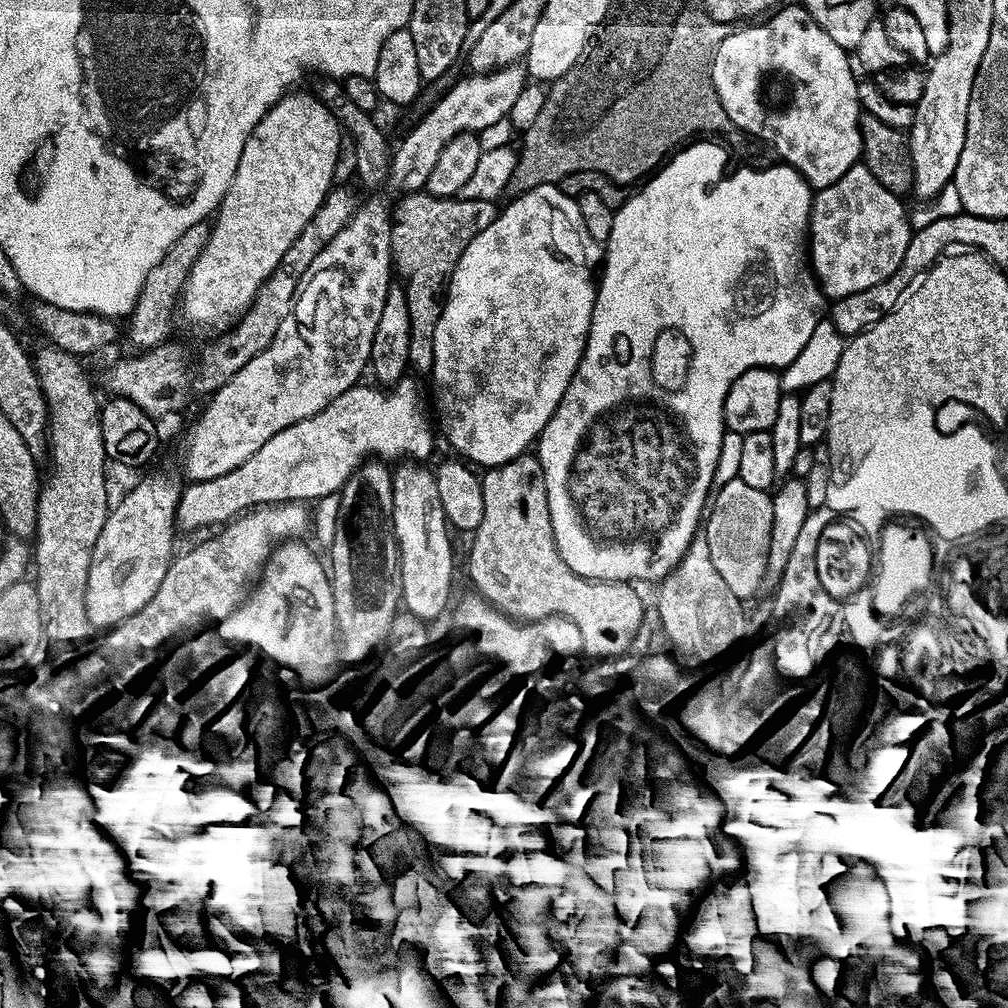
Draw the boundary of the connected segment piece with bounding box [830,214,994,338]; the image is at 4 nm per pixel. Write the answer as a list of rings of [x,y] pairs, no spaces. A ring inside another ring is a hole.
[[[959,214],[952,217],[938,218],[937,221],[930,222],[928,226],[922,226],[921,229],[915,230],[912,233],[912,240],[906,246],[906,254],[902,258],[900,263],[900,271],[895,272],[889,280],[883,280],[878,282],[878,286],[870,286],[870,290],[862,290],[858,294],[850,294],[846,298],[835,301],[830,308],[830,321],[836,327],[837,331],[844,338],[851,338],[857,336],[858,333],[863,332],[869,324],[882,320],[886,314],[890,314],[893,308],[900,303],[902,299],[902,291],[900,292],[900,283],[903,280],[908,280],[919,277],[921,273],[925,271],[939,257],[941,254],[947,253],[951,244],[960,244],[956,246],[963,246],[968,250],[979,250],[984,242],[986,242],[986,236],[994,236],[992,232],[994,228],[994,220],[990,218],[982,218],[981,216],[970,216],[967,214]]]

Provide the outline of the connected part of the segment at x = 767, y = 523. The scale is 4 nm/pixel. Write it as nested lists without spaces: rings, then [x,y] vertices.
[[[732,478],[717,494],[715,491],[706,516],[706,532],[707,528],[706,551],[714,562],[715,570],[738,599],[749,601],[763,586],[768,568],[770,538],[773,534],[771,493],[763,488],[749,486],[739,478]]]

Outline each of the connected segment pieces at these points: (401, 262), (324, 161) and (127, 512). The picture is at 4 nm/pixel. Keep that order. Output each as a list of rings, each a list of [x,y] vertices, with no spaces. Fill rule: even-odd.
[[[427,191],[409,192],[399,197],[390,215],[392,218],[392,262],[394,272],[402,281],[404,297],[408,303],[410,314],[410,358],[408,367],[414,373],[431,373],[434,366],[434,326],[438,326],[438,318],[442,307],[442,289],[447,285],[449,277],[455,270],[458,258],[462,258],[462,250],[496,217],[498,208],[493,200],[462,199],[450,196],[430,196]]]
[[[292,90],[283,96],[246,138],[242,158],[238,158],[238,170],[234,170],[234,178],[211,221],[212,233],[204,249],[197,254],[192,268],[190,264],[187,269],[178,308],[184,311],[190,323],[200,328],[227,330],[235,325],[248,311],[252,299],[265,280],[282,262],[282,254],[294,246],[310,218],[314,218],[334,187],[335,162],[339,154],[342,126],[315,94],[300,91]]]
[[[164,475],[142,479],[109,511],[91,559],[86,588],[86,614],[93,628],[110,630],[132,617],[160,589],[166,570],[172,564],[177,506],[181,485]]]

